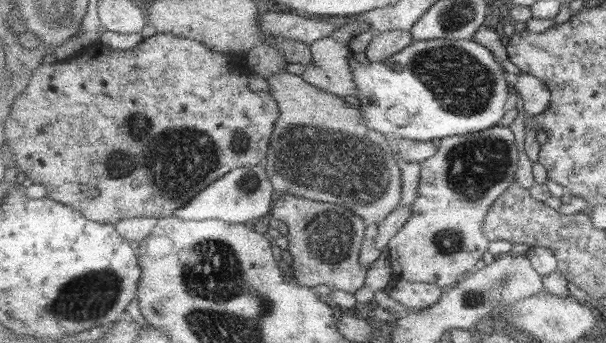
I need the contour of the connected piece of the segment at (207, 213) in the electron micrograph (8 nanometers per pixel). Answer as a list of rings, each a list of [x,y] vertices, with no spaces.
[[[245,166],[232,170],[221,177],[217,182],[202,190],[189,206],[177,209],[174,216],[183,220],[217,219],[235,224],[245,224],[267,216],[272,210],[277,192],[268,177],[266,167]]]

